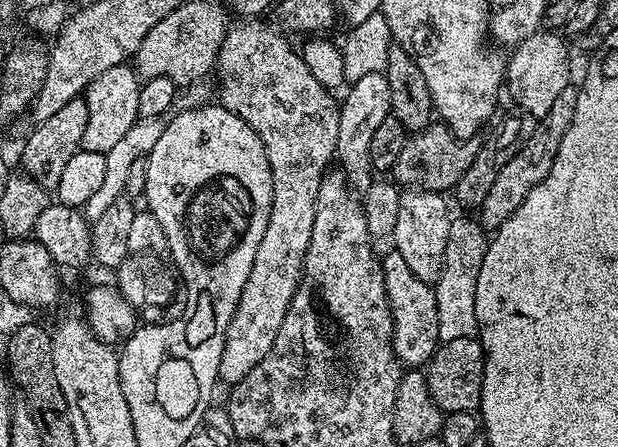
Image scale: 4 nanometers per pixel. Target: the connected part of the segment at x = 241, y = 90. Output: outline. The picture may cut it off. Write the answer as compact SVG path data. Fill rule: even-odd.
M261 19L242 20L226 29L226 37L218 51L216 72L222 77L218 80L217 99L222 107L244 118L244 122L256 130L260 142L264 142L264 154L268 154L272 170L270 221L264 230L264 238L260 238L260 246L252 262L252 274L248 274L248 282L244 282L236 314L232 314L224 342L224 354L218 367L219 381L226 386L239 384L248 370L264 362L276 342L276 334L280 334L280 326L284 326L284 314L288 314L288 306L300 286L306 251L312 242L312 222L316 222L316 198L320 194L320 182L335 163L338 150L336 134L339 101L330 97L333 96L331 89L320 86L320 82L312 78L312 70L308 70L301 51L297 47L293 48L289 42L283 33Z

